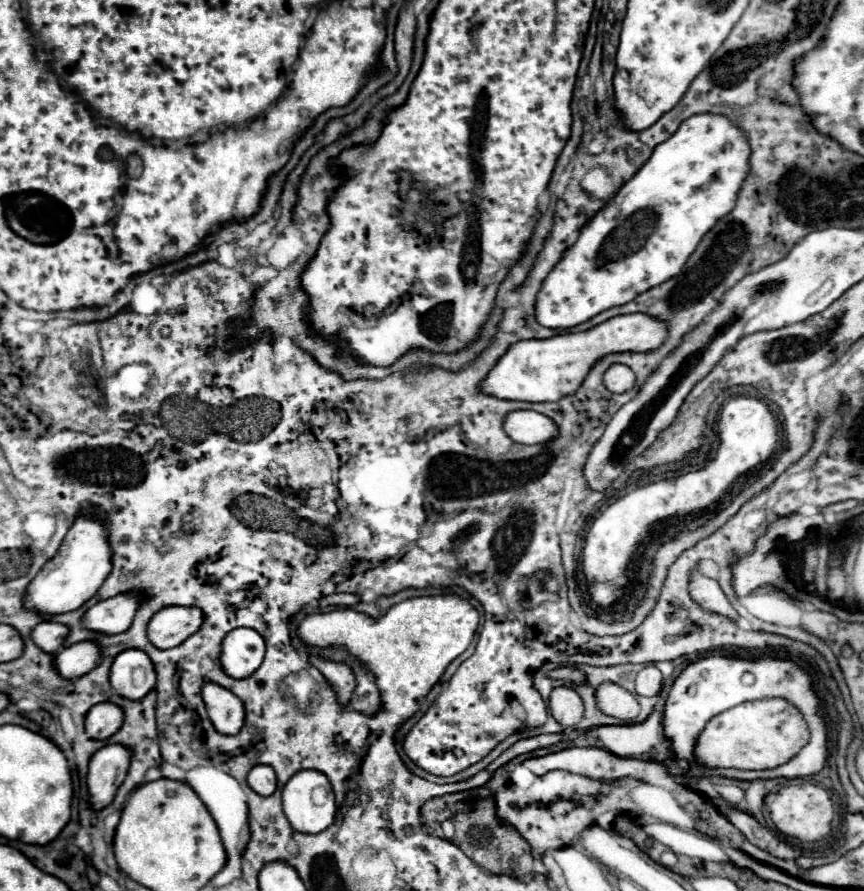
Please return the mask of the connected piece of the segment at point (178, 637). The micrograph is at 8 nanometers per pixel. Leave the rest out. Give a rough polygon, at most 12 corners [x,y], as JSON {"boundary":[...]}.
{"boundary":[[163,608],[147,636],[161,650],[173,648],[201,628],[203,610]]}

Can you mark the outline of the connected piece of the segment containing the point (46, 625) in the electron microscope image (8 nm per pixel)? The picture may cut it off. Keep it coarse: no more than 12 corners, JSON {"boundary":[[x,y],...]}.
{"boundary":[[41,622],[31,638],[41,650],[55,654],[69,634],[69,626]]}

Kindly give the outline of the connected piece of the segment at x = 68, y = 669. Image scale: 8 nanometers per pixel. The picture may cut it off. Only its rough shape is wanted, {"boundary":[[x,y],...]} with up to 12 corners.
{"boundary":[[83,640],[55,654],[55,668],[71,680],[95,670],[101,646]]}

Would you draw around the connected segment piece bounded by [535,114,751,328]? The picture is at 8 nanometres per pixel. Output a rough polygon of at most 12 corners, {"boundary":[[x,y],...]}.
{"boundary":[[695,114],[583,226],[535,314],[573,328],[677,276],[735,208],[745,130]]}

